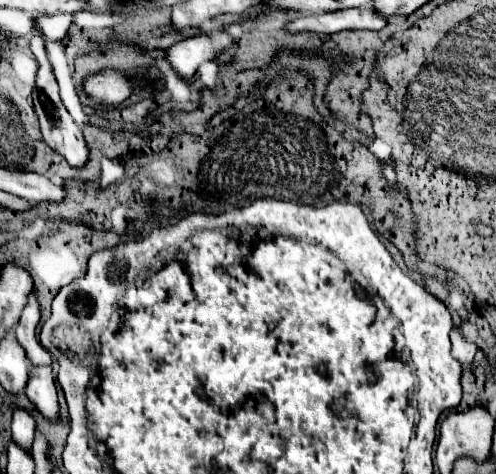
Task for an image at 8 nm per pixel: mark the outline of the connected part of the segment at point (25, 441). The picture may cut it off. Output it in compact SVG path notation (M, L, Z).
M16 407L14 415L12 415L12 439L14 439L14 443L18 443L26 451L30 451L30 445L34 441L34 429L36 429L36 421L30 415L30 411Z

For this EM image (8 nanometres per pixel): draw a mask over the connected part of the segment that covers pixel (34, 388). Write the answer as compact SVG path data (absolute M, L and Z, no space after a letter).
M52 365L30 367L28 383L24 391L28 399L36 405L36 409L48 421L54 421L58 417L58 399L56 399L56 383L54 383Z

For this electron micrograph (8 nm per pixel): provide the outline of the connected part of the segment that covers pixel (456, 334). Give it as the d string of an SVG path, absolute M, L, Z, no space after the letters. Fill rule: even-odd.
M462 325L456 327L452 333L450 333L450 339L452 339L452 351L454 351L454 357L466 367L470 365L470 361L474 359L478 347L474 341L466 339L466 335L462 333Z

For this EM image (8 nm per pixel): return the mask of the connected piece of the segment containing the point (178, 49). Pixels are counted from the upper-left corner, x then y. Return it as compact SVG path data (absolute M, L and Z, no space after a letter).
M214 29L210 35L200 35L186 39L182 43L176 43L168 49L168 61L174 65L174 71L184 77L192 79L196 69L204 61L216 59L228 45L232 45L234 35L226 29Z

